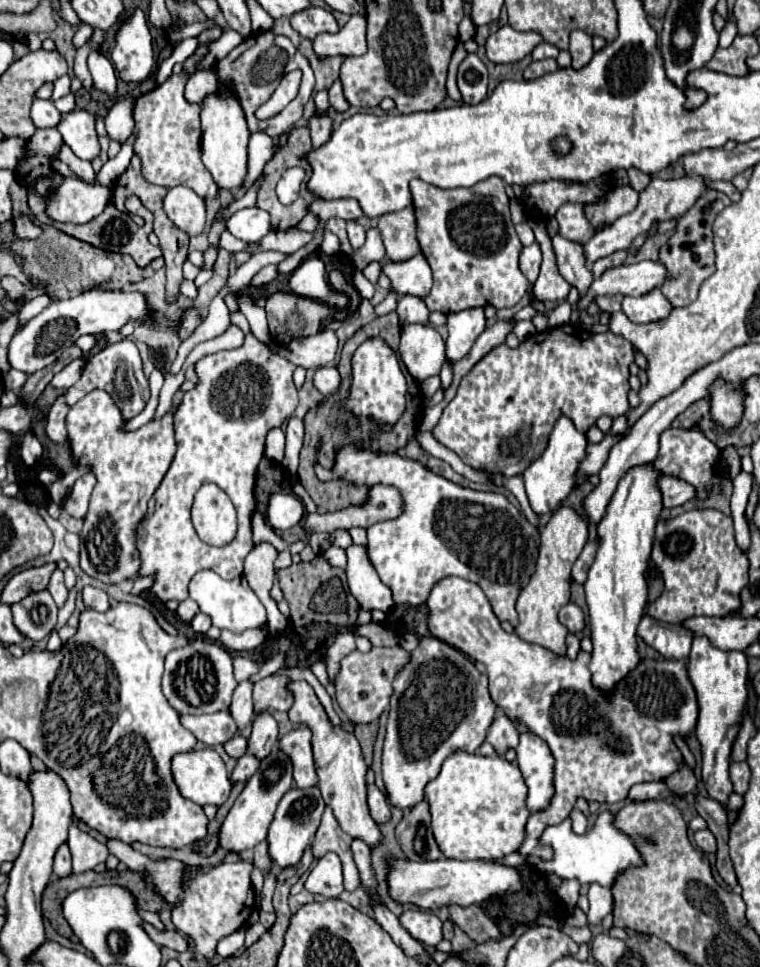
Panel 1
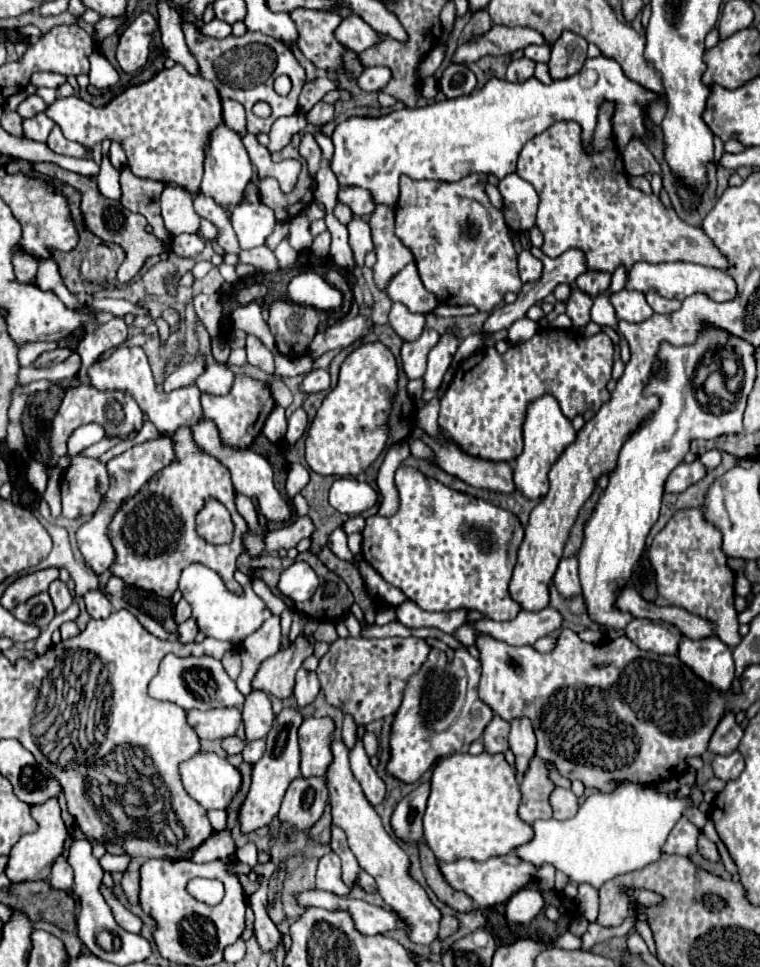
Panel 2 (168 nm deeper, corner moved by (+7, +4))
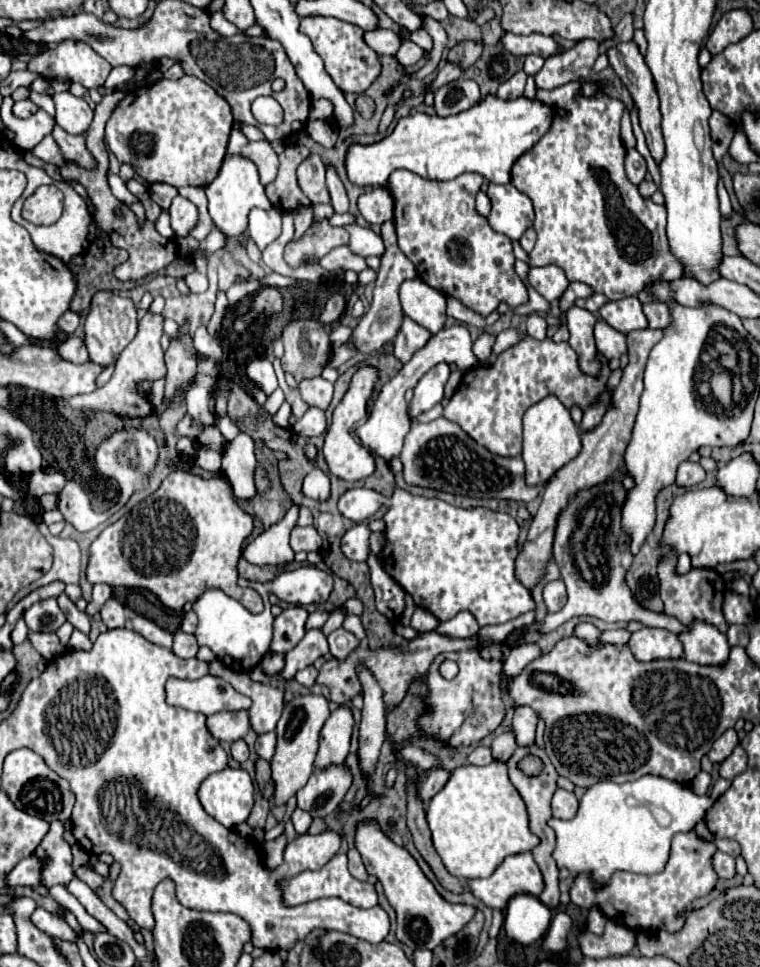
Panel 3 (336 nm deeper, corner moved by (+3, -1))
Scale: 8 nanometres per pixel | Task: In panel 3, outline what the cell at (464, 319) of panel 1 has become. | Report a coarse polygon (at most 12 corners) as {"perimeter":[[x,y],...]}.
{"perimeter":[[448,363],[432,367],[414,387],[410,417],[442,401]]}

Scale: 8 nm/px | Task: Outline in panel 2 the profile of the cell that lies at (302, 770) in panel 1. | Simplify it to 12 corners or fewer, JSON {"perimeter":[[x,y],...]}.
{"perimeter":[[332,718],[300,726],[302,776],[324,776],[332,764]]}

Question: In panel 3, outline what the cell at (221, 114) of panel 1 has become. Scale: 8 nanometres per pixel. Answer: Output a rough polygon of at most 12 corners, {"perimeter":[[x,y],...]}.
{"perimeter":[[226,155],[206,187],[208,211],[228,237],[246,231],[252,207],[270,209],[258,169]]}

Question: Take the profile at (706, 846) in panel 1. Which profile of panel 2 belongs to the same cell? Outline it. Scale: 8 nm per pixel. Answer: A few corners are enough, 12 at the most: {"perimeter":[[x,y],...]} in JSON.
{"perimeter":[[704,834],[698,838],[698,852],[710,862],[718,862],[716,844]]}

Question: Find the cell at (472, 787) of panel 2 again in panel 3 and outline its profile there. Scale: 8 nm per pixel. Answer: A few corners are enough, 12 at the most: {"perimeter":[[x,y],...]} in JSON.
{"perimeter":[[506,763],[464,765],[428,803],[458,879],[532,851]]}

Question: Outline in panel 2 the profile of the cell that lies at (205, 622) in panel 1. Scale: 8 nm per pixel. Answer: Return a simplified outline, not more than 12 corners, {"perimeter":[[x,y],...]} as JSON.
{"perimeter":[[192,618],[178,626],[182,644],[194,642],[198,626]]}

